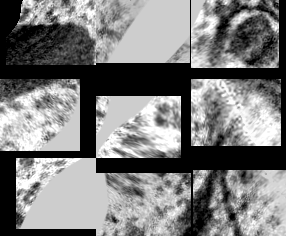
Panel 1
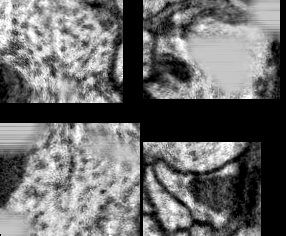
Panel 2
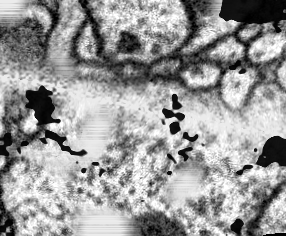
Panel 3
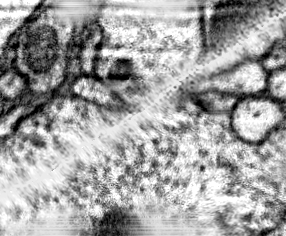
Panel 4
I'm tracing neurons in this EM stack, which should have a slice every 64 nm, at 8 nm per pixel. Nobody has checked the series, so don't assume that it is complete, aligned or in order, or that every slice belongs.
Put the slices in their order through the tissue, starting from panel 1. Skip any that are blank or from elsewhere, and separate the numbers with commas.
1, 2, 4, 3

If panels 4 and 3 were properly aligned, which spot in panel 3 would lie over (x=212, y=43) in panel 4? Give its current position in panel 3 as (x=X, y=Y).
(x=191, y=2)

